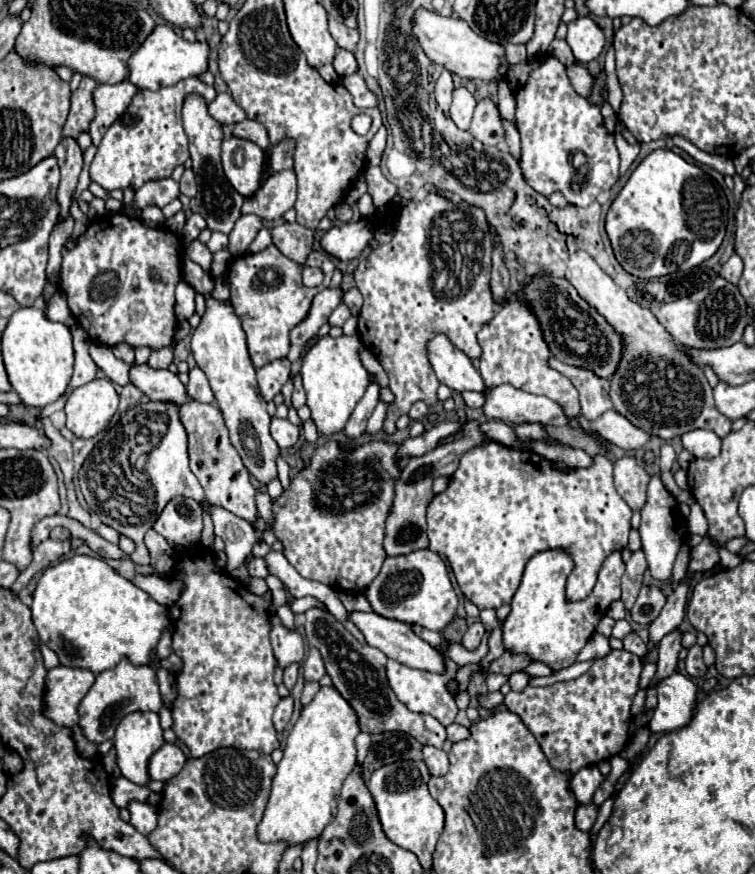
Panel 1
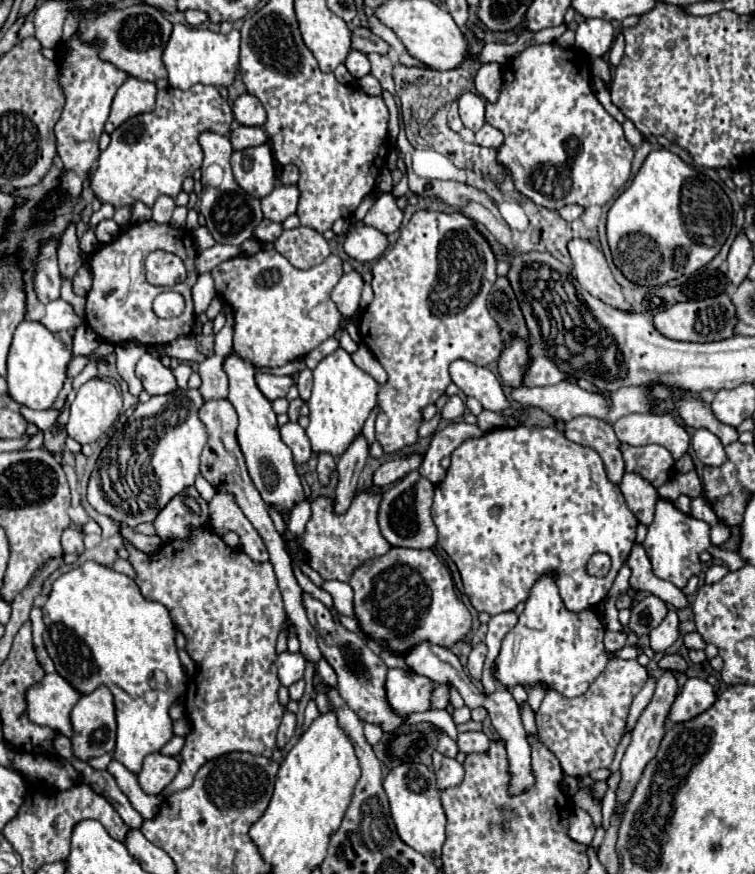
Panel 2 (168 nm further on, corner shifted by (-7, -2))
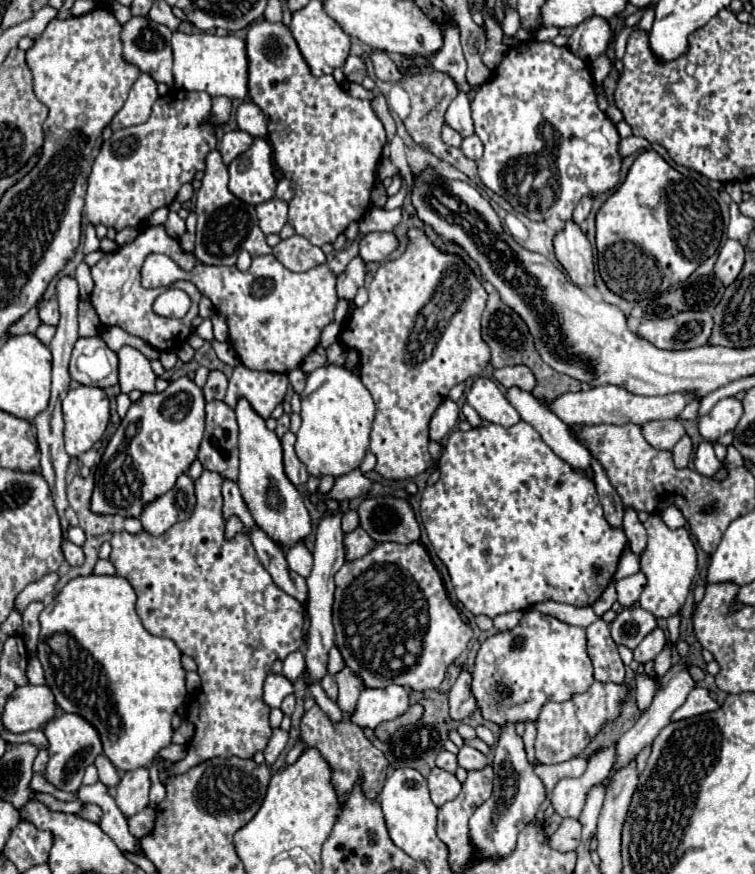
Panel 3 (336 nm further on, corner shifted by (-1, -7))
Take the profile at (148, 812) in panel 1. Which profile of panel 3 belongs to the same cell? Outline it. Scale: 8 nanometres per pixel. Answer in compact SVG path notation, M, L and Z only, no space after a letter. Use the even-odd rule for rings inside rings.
M99 755L99 757L95 759L95 767L97 767L97 771L99 771L99 781L101 781L101 783L109 785L109 789L113 789L113 787L119 785L121 775L119 775L119 771L115 769L115 765L113 765L105 755Z

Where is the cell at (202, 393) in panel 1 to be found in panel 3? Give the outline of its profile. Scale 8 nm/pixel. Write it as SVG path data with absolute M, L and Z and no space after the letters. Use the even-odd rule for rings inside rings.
M209 371L207 383L203 385L203 397L207 401L223 399L227 393L227 377L221 371Z

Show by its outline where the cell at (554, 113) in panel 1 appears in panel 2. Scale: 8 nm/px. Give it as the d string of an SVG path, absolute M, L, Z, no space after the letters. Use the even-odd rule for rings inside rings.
M535 44L535 46L527 46L521 54L517 54L515 58L511 58L505 66L503 66L503 84L499 90L499 98L495 102L485 100L485 122L495 126L497 130L503 132L503 144L497 148L497 164L505 170L509 170L515 188L529 200L533 200L537 206L549 208L549 210L559 210L567 204L579 204L579 206L603 206L605 202L609 202L629 180L631 174L631 160L633 160L633 146L625 140L623 136L623 128L621 124L601 106L601 102L595 98L595 92L591 88L591 70L589 70L589 58L583 56L583 52L579 52L577 48L561 48L559 44Z

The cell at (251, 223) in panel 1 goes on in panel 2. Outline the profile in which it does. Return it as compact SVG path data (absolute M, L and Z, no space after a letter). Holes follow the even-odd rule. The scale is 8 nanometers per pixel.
M263 220L257 228L255 228L255 240L261 242L275 242L283 232L283 226L271 220Z

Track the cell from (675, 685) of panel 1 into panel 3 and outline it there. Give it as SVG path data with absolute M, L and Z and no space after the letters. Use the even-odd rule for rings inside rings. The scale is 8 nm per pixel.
M695 687L687 701L681 705L681 709L677 709L671 717L671 721L679 721L679 719L687 719L687 717L695 717L695 715L701 715L701 713L709 713L709 711L715 711L719 705L709 697L709 691L703 689L703 687Z

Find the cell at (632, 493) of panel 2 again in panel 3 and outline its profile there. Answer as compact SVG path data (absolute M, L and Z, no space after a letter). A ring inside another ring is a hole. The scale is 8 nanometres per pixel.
M625 507L625 517L623 517L623 529L625 529L625 535L629 539L629 545L631 545L631 551L641 555L645 545L647 545L647 531L643 527L643 523L639 521L637 517L637 511L635 509L629 509Z

